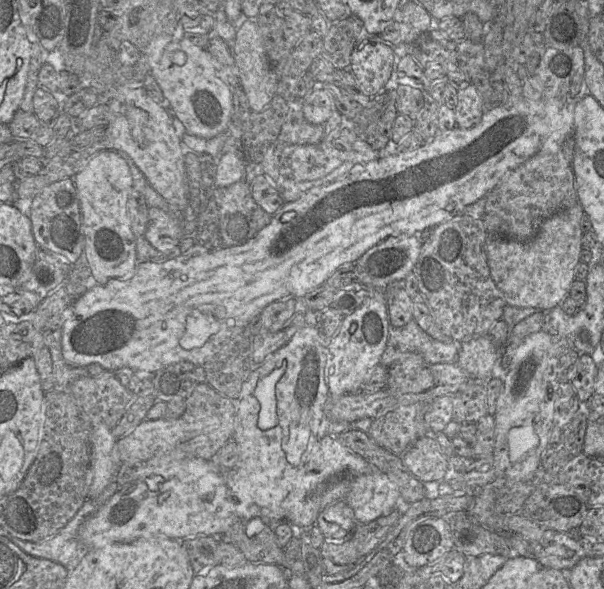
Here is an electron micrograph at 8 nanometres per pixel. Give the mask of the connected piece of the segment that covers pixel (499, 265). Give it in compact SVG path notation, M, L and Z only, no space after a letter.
M579 202L547 218L537 235L528 241L489 235L486 243L487 262L495 284L507 305L531 307L547 312L569 295L575 269L582 251L581 229L584 211Z

